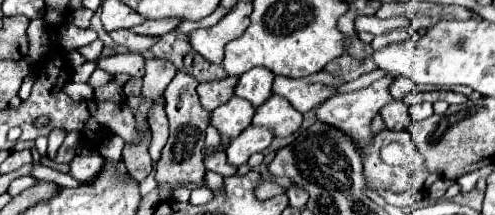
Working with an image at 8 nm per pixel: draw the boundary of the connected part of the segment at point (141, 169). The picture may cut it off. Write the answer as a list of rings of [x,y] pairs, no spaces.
[[[147,132],[147,136],[143,138],[143,144],[141,146],[125,146],[125,154],[129,156],[127,158],[127,168],[129,168],[129,174],[141,182],[149,176],[149,172],[153,170],[153,164],[151,164],[151,158],[147,154],[147,146],[149,146],[149,140],[151,140],[151,132]]]

